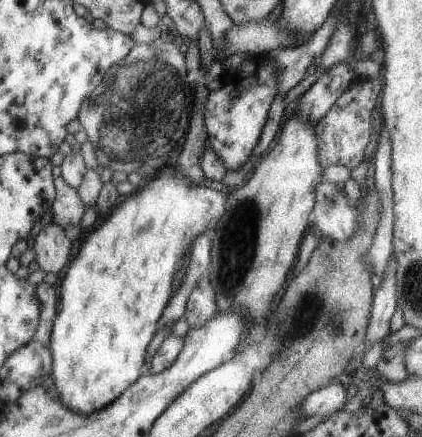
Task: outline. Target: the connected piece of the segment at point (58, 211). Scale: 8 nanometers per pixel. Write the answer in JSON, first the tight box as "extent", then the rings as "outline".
{"extent":[51,176,84,228],"outline":[[[61,176],[54,177],[53,185],[55,189],[55,199],[51,207],[53,223],[62,228],[79,226],[84,207],[78,199],[77,188],[70,187]]]}

